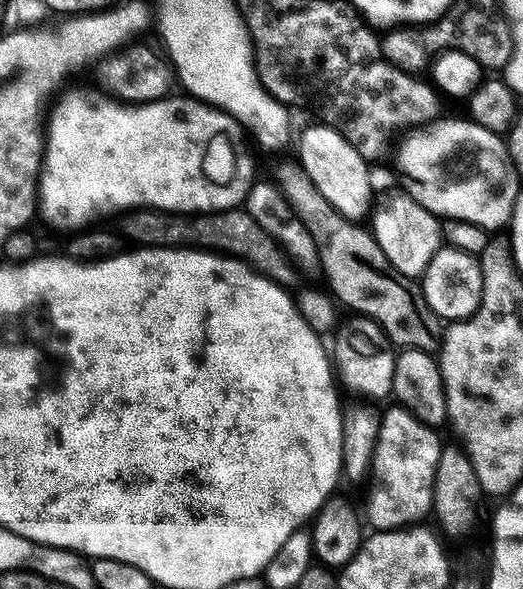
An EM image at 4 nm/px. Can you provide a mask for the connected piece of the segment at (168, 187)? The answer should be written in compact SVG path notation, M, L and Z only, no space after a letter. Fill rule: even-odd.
M100 90L64 91L56 96L57 104L55 99L47 115L39 176L39 215L51 226L73 233L116 211L128 213L134 209L152 209L204 213L232 211L244 204L255 182L250 140L245 128L225 111L192 97L126 103Z

